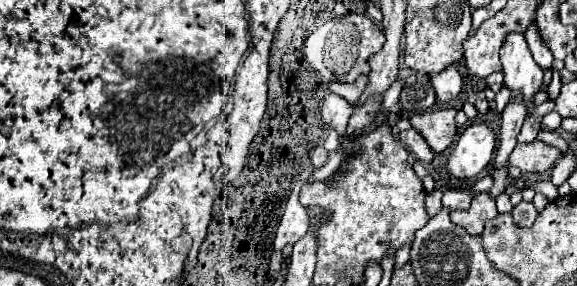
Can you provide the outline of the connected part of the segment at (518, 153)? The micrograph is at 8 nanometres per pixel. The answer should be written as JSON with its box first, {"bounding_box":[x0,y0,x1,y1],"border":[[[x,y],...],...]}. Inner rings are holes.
{"bounding_box":[509,140,561,172],"border":[[[533,140],[529,144],[519,144],[511,156],[509,166],[517,166],[521,172],[547,172],[561,158],[561,150],[549,146],[541,140]]]}

